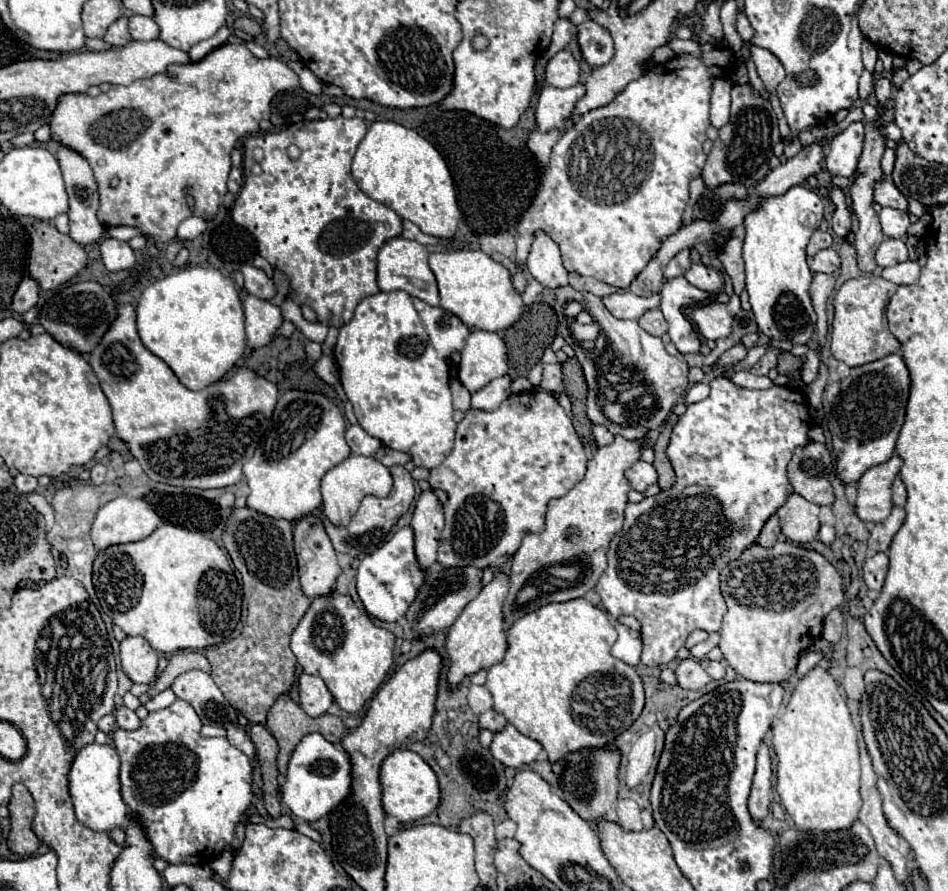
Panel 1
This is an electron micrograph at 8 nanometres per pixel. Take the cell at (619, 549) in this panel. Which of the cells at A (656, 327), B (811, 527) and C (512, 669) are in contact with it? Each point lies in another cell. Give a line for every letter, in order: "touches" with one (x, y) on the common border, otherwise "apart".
A: apart
B: touches (783, 504)
C: touches (605, 611)

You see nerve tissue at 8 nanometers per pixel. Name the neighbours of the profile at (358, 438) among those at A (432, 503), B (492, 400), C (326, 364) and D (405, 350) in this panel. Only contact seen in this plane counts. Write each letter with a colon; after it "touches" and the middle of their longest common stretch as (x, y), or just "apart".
A: apart
B: apart
C: apart
D: touches (369, 433)

